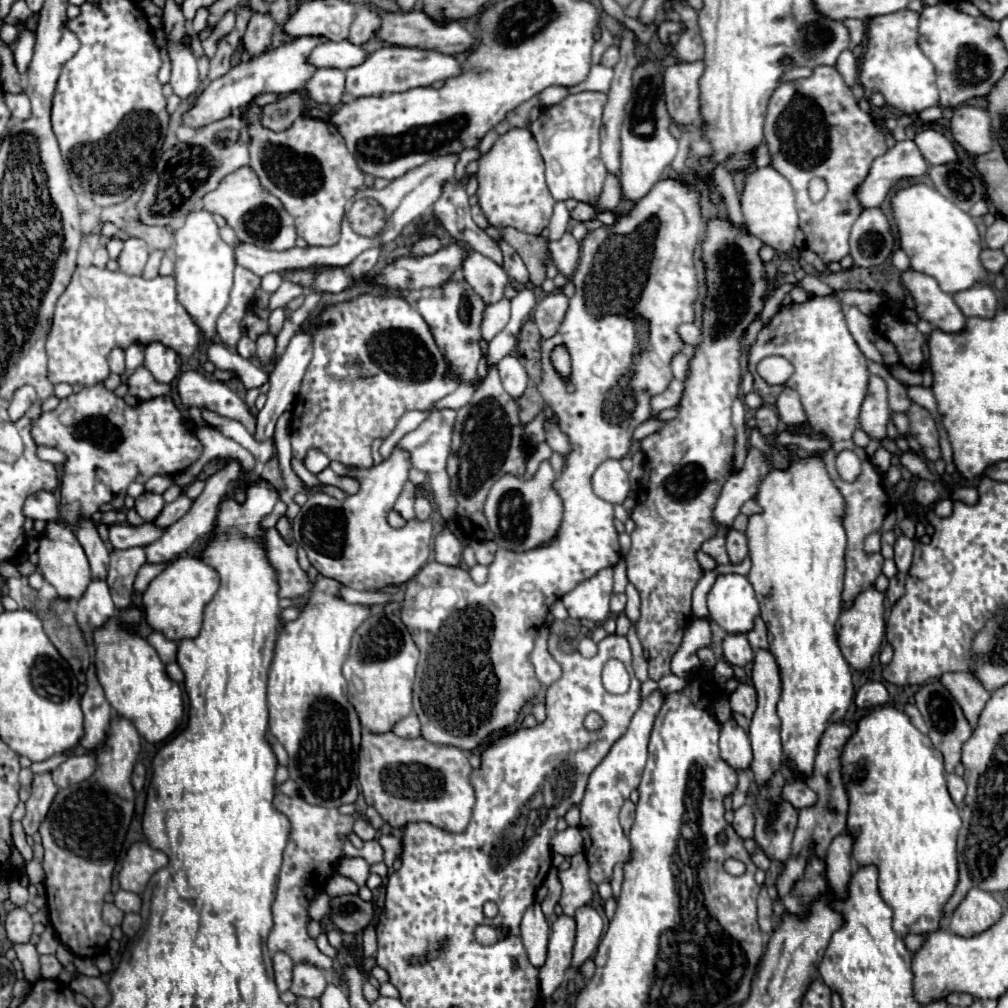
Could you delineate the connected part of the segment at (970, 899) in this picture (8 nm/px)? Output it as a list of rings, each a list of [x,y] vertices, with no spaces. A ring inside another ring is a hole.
[[[972,888],[962,904],[952,912],[948,928],[958,936],[976,936],[988,930],[1002,916],[1002,906],[994,900],[990,892]]]

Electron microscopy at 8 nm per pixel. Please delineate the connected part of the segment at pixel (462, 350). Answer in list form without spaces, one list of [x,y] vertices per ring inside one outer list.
[[[448,282],[432,290],[430,296],[420,298],[416,302],[416,308],[430,326],[430,332],[440,352],[444,352],[444,358],[448,362],[448,372],[452,372],[452,376],[456,376],[458,382],[466,384],[476,382],[478,362],[482,358],[482,350],[478,346],[478,342],[482,340],[480,324],[482,324],[482,312],[486,308],[482,298],[466,282]]]

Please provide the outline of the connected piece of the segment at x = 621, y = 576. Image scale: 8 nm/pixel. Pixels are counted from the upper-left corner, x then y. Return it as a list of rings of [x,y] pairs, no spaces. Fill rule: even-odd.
[[[624,558],[614,566],[614,592],[624,592],[628,584],[628,578],[626,578],[626,564],[624,564]]]

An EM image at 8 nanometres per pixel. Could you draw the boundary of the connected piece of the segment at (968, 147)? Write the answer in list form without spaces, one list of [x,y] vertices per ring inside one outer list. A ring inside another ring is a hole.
[[[958,106],[950,120],[952,138],[970,154],[980,156],[992,150],[990,138],[990,116],[984,108]]]

